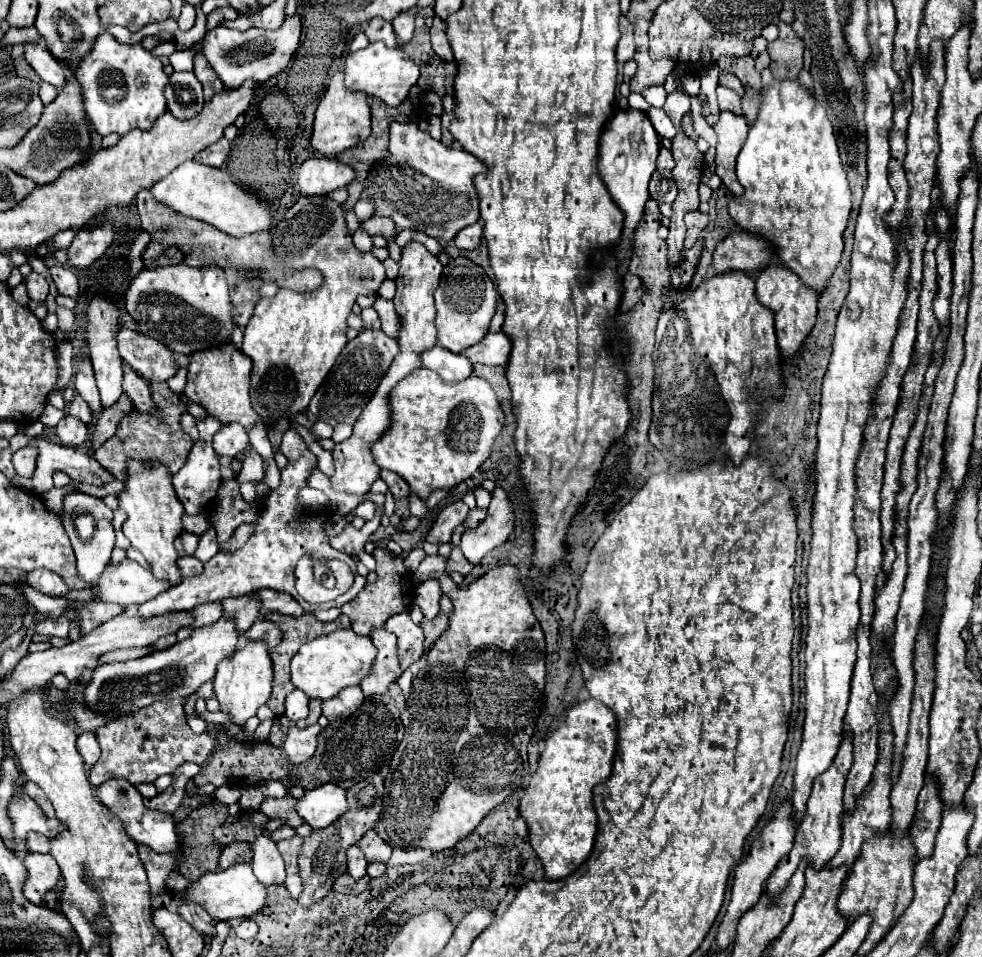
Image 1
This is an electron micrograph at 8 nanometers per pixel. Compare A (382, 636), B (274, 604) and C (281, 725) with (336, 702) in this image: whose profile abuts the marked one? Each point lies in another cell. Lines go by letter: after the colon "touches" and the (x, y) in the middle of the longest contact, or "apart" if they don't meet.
A: touches (362, 691)
B: apart
C: apart

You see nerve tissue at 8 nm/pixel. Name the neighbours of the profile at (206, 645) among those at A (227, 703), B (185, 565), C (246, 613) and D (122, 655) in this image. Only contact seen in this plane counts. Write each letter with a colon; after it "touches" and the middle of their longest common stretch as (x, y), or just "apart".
A: touches (224, 660)
B: apart
C: touches (234, 623)
D: touches (124, 661)

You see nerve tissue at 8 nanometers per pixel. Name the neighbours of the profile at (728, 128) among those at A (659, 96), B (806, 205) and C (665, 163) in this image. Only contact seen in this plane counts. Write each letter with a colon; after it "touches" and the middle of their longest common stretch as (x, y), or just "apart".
A: apart
B: touches (735, 165)
C: apart

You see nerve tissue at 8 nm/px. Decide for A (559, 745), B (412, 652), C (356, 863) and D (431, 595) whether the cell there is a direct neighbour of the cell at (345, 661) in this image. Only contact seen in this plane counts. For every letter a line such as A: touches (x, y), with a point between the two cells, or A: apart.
A: apart
B: apart
C: apart
D: apart

